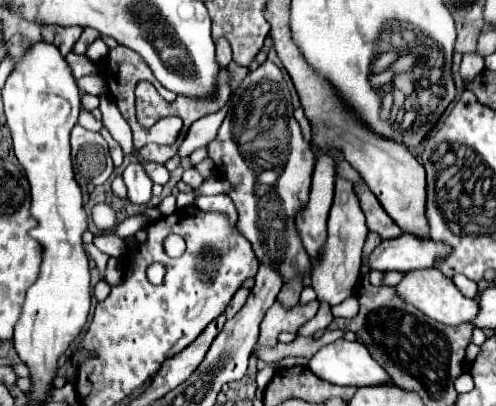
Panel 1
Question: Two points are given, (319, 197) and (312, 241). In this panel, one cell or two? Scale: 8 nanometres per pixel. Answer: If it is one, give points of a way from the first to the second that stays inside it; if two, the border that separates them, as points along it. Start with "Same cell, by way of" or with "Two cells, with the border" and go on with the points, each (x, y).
Same cell, by way of (305, 237)

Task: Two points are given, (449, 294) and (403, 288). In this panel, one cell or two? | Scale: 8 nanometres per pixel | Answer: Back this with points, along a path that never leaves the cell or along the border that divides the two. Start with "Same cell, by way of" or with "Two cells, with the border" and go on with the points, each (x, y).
Same cell, by way of (426, 299)

